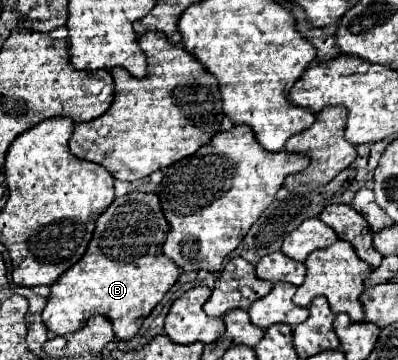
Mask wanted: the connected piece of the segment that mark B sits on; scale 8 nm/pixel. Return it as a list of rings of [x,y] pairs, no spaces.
[[[132,191],[124,197],[118,197],[112,201],[112,205],[98,217],[94,237],[84,253],[84,257],[60,277],[52,285],[52,293],[48,297],[48,303],[42,311],[42,321],[54,335],[68,335],[76,329],[82,329],[86,321],[96,315],[104,313],[114,325],[114,333],[120,341],[130,341],[144,319],[152,313],[152,309],[162,301],[162,297],[168,293],[168,289],[178,281],[180,269],[174,265],[172,259],[168,259],[162,253],[162,245],[166,241],[166,233],[170,231],[170,225],[162,213],[158,193],[140,193]]]

